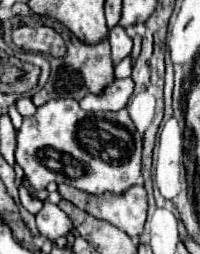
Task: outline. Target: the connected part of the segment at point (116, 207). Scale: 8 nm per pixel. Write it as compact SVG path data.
M58 185L58 193L70 203L74 203L78 209L94 215L96 219L112 223L130 237L138 237L144 227L148 199L146 189L142 185L132 185L120 195L90 195L70 185Z

